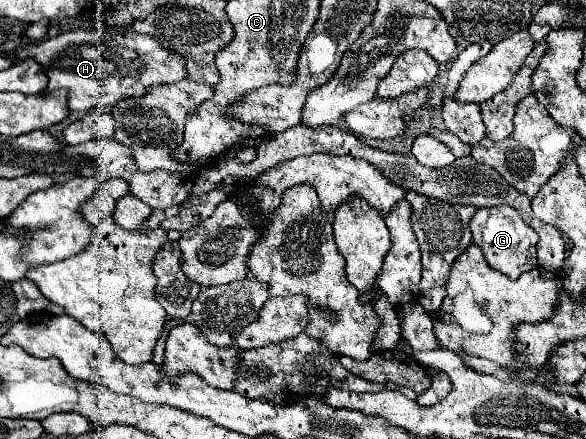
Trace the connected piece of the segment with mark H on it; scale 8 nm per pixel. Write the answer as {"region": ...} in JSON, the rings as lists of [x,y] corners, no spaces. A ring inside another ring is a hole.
{"region":[[[94,27],[68,31],[68,33],[56,35],[48,41],[42,41],[38,45],[28,45],[28,47],[20,49],[16,53],[16,57],[26,59],[28,55],[36,55],[36,59],[40,59],[40,63],[44,63],[44,67],[48,67],[48,87],[44,91],[48,93],[48,91],[56,91],[56,89],[68,89],[72,111],[92,111],[96,107],[114,107],[120,99],[144,97],[148,93],[148,89],[154,85],[172,85],[172,83],[178,83],[188,77],[182,55],[164,49],[152,35],[144,35],[144,33],[126,29],[126,45],[124,45],[112,37],[106,37],[104,31],[106,29],[94,29]]]}

